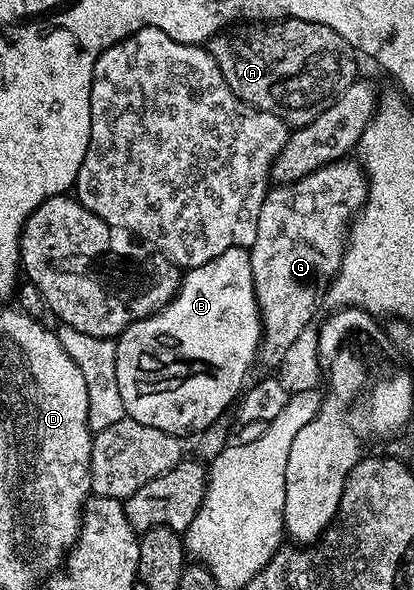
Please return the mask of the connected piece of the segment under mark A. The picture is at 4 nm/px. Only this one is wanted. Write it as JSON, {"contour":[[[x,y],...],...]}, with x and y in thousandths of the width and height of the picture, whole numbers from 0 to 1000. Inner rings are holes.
{"contour":[[[727,32],[599,36],[543,49],[502,68],[498,83],[517,97],[546,144],[587,175],[662,192],[708,217],[758,205],[865,134],[860,81],[807,49]]]}

